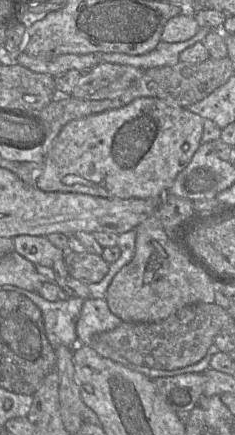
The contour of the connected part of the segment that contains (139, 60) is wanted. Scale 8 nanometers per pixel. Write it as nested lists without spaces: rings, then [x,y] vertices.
[[[200,27],[197,33],[190,39],[181,42],[168,43],[160,41],[154,50],[144,55],[127,55],[123,53],[100,54],[100,62],[109,62],[121,65],[130,65],[144,70],[153,67],[173,66],[180,62],[179,55],[186,48],[201,41],[212,29]]]

